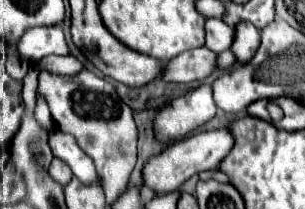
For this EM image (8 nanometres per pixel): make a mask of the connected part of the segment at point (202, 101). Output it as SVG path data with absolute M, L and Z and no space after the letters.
M203 83L197 89L191 89L185 97L175 99L171 105L163 107L155 117L157 137L161 141L169 141L171 137L183 137L195 127L215 117L215 101L211 85Z

